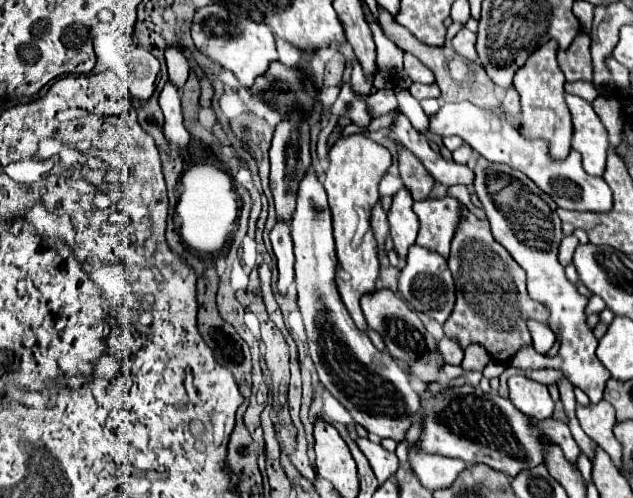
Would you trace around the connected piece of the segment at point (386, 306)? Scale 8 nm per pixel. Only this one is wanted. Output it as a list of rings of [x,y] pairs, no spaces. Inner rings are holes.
[[[381,289],[381,291],[375,291],[371,295],[365,295],[361,299],[361,309],[365,313],[369,327],[375,329],[383,337],[387,351],[393,359],[403,361],[409,367],[409,373],[413,377],[417,377],[419,381],[423,381],[425,385],[437,383],[439,373],[441,373],[443,363],[445,363],[439,349],[437,349],[437,341],[427,333],[421,319],[417,317],[417,313],[411,311],[397,293]]]

